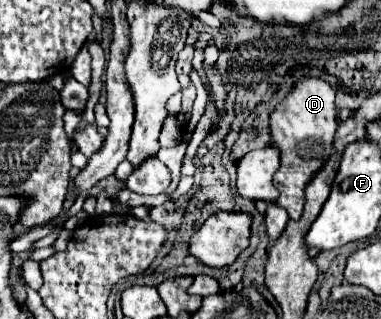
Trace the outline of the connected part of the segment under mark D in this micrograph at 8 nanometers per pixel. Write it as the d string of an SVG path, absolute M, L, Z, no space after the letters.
M313 77L299 79L283 103L271 113L273 145L281 151L281 167L275 173L279 199L275 201L289 213L289 219L299 219L305 205L305 187L317 171L323 169L333 153L333 137L337 131L337 105L335 91L329 83Z

